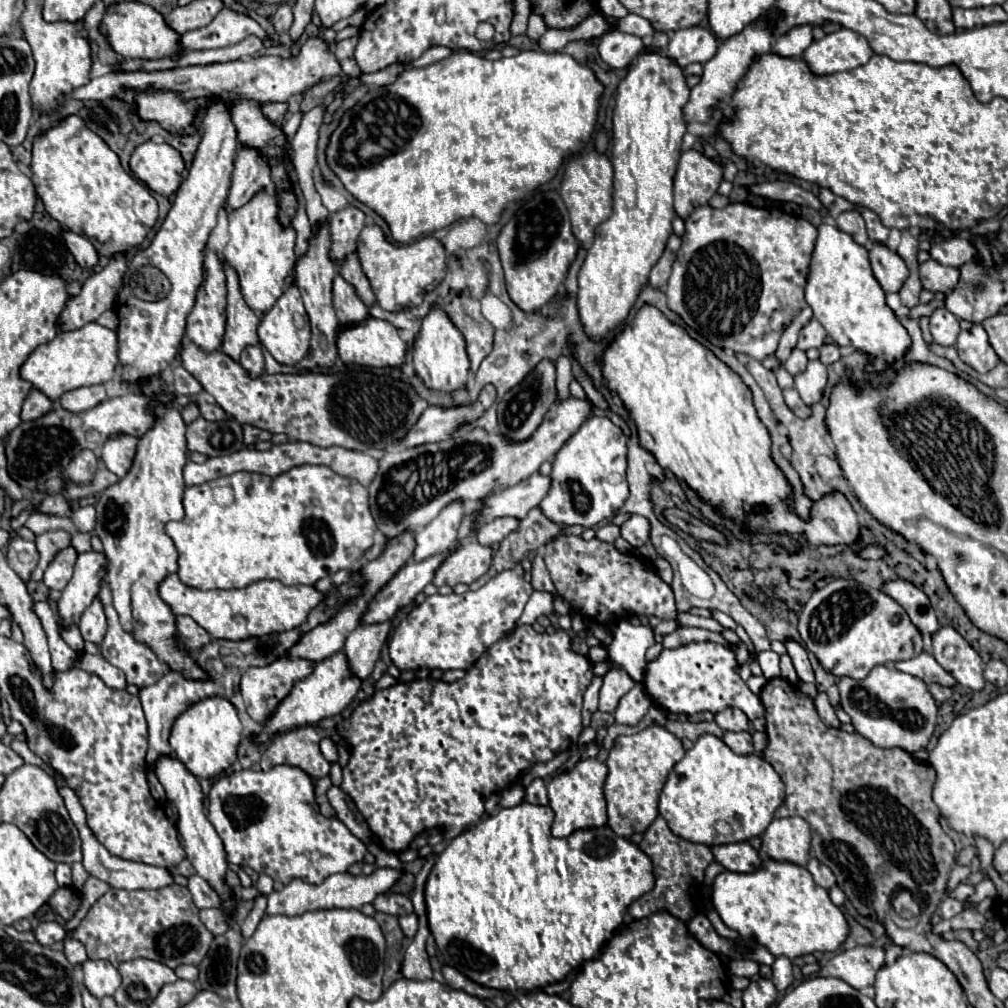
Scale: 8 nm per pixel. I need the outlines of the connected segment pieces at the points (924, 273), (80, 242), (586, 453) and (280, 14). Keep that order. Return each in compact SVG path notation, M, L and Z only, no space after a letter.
M928 259L926 263L920 265L920 281L928 291L950 293L956 287L958 279L960 279L960 271L956 267L940 265L934 259Z
M64 231L64 241L66 241L70 253L76 257L76 261L82 267L86 267L86 269L96 267L96 263L98 263L98 251L94 249L94 245L86 237L76 235L72 231Z
M592 415L556 453L554 467L552 467L552 487L546 499L540 503L540 509L548 519L560 525L582 525L594 527L604 519L612 519L616 511L624 505L628 497L628 483L626 483L626 435L620 427L616 427L608 417Z
M288 3L280 5L278 11L272 15L272 23L274 23L274 27L276 27L278 33L288 31L290 25L292 25L292 21L294 21L294 17L292 17L292 7L290 7Z

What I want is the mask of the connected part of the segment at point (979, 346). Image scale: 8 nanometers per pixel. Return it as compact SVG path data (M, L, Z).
M974 325L968 331L960 331L956 349L960 359L978 373L988 373L1000 363L1000 357L994 353L992 345L988 343L988 335L982 325Z

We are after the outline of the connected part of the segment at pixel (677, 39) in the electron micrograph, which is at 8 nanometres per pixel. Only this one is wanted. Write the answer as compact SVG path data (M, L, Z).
M704 27L680 29L672 35L672 41L666 49L666 57L674 59L678 67L686 67L690 63L706 63L714 57L718 49L716 37Z

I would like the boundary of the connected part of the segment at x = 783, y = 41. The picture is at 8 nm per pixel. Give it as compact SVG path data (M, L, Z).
M796 25L776 39L776 45L770 49L780 57L800 57L812 43L812 25Z

